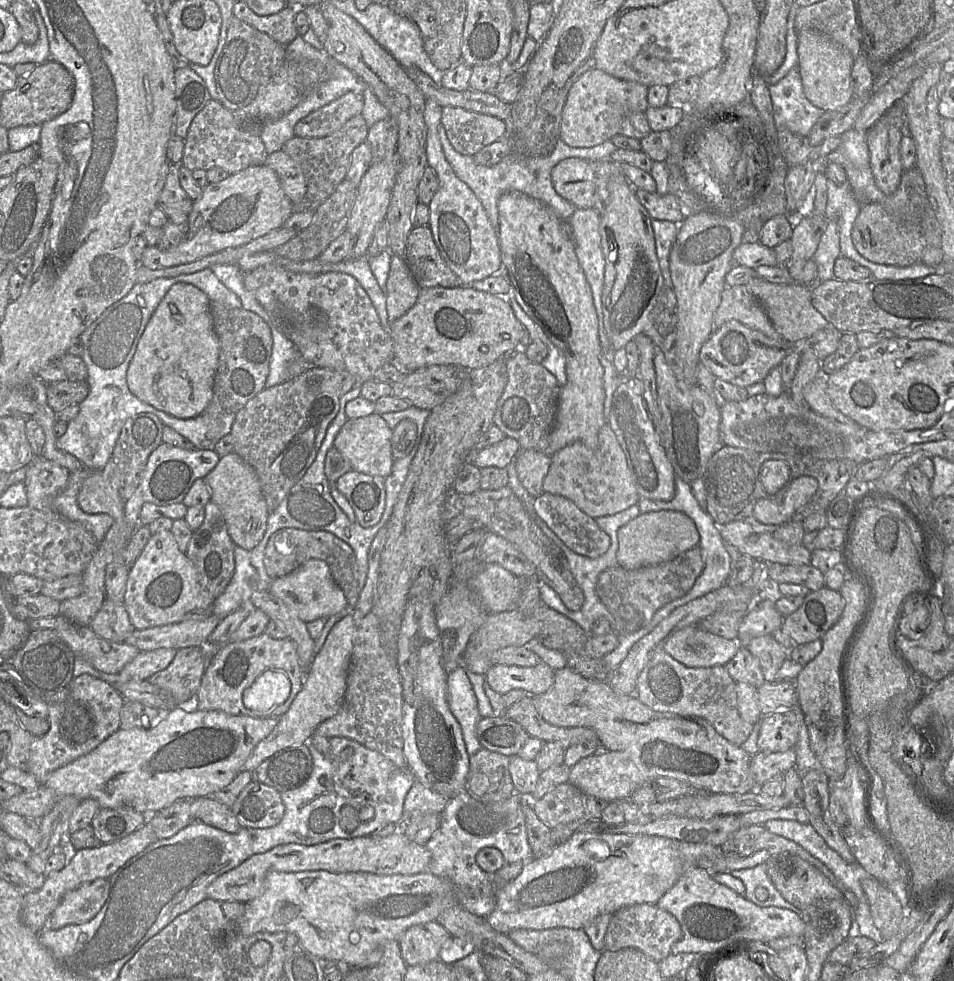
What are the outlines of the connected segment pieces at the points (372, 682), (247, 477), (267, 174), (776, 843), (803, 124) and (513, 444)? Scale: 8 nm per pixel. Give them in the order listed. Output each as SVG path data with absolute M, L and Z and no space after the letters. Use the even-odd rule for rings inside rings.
M384 525L375 536L368 554L368 573L353 610L355 624L353 652L347 673L347 688L342 705L333 717L322 722L314 731L330 739L345 737L376 751L397 767L407 766L403 753L402 720L403 694L397 662L388 656L380 641L380 619L374 612L380 573L381 553L387 539Z
M231 452L220 457L216 467L204 480L210 490L211 501L224 516L227 532L233 543L246 550L256 547L265 534L269 510L255 470L238 454Z
M264 164L248 167L229 175L220 182L208 183L203 188L200 198L193 202L184 239L176 247L167 251L163 251L157 246L148 245L139 264L151 270L162 269L190 263L227 248L242 246L281 228L292 213L293 204L283 193L276 173Z
M749 825L740 828L720 848L724 855L738 857L747 857L762 849L766 849L770 855L782 852L796 854L823 873L843 893L844 899L852 910L856 908L858 902L856 896L823 862L812 856L796 842L770 832L764 825Z
M798 67L774 85L769 85L773 118L777 130L788 129L807 137L817 120L825 113L805 96Z
M505 436L492 446L473 451L468 461L480 469L486 467L507 468L511 461L515 460L520 450L521 447L516 439Z

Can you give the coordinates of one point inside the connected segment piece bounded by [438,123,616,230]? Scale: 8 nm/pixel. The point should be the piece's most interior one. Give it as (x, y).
(529, 175)

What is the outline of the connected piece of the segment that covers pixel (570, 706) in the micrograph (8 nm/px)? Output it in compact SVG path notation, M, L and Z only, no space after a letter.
M567 665L555 671L554 682L545 693L532 697L534 707L546 722L560 727L593 729L607 751L625 753L650 780L657 777L674 778L710 793L747 793L757 789L750 772L752 755L722 737L701 717L654 711L643 704L635 694L619 694L608 682L588 680Z

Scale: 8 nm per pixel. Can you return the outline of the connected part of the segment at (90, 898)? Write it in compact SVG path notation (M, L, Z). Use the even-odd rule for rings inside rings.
M98 878L67 892L49 918L46 929L83 924L93 919L105 904L109 880Z

